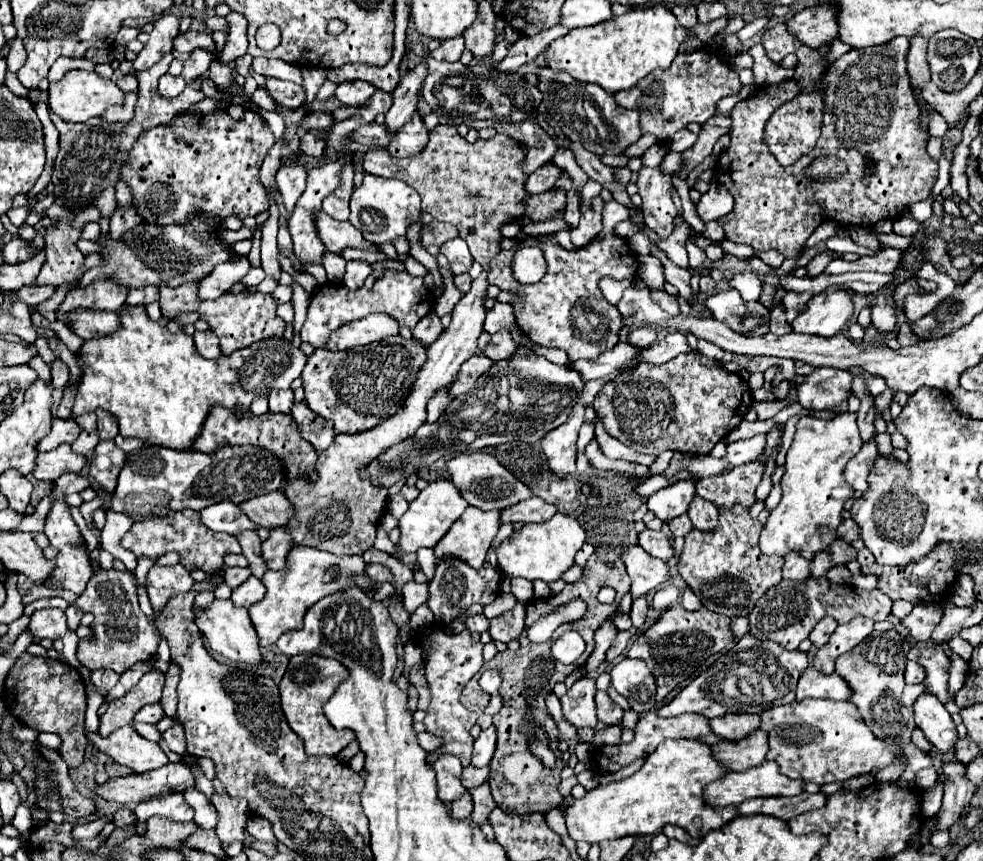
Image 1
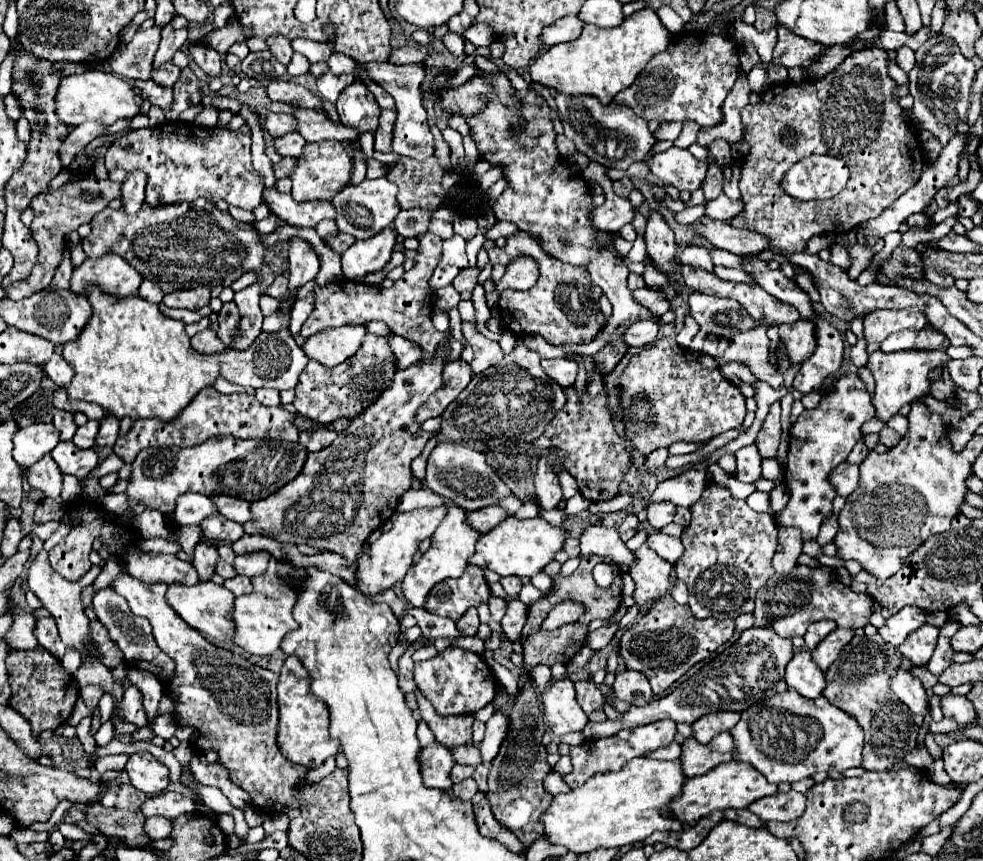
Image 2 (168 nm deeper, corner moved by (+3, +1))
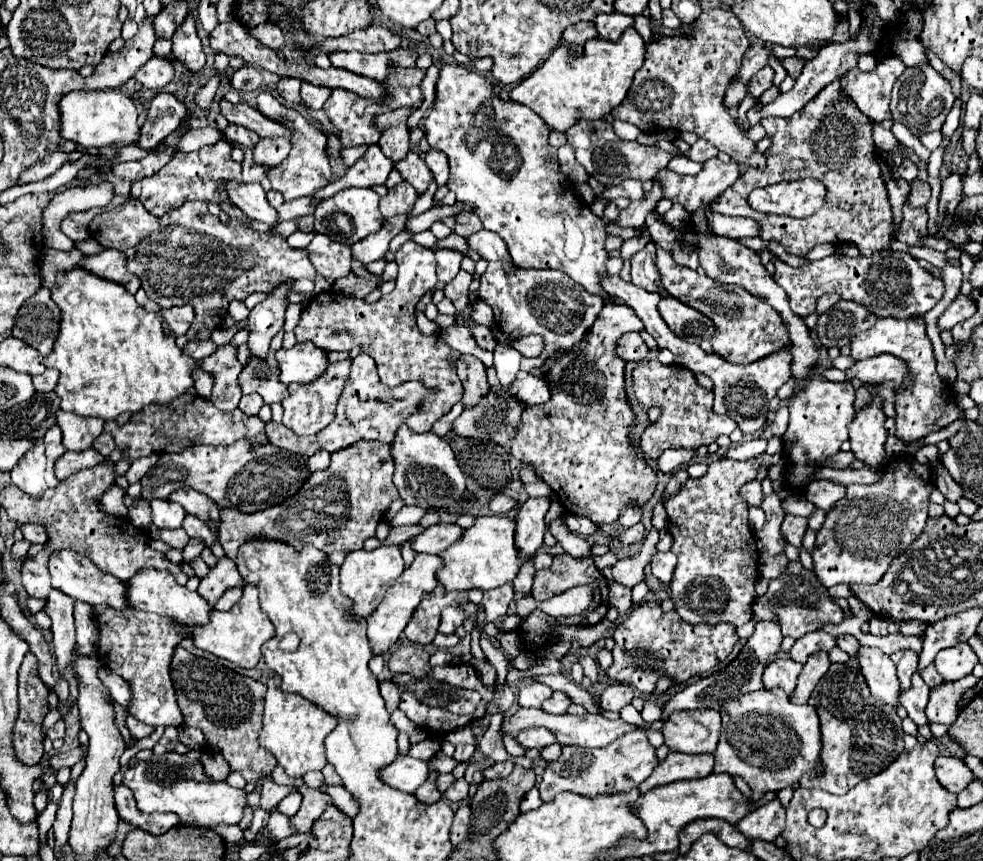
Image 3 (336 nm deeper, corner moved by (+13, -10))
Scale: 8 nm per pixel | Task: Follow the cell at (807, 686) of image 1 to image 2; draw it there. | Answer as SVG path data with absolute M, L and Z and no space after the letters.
M796 651L792 661L788 663L786 669L786 683L790 689L798 691L800 695L814 699L822 697L826 689L826 679L824 671L816 667L808 651Z

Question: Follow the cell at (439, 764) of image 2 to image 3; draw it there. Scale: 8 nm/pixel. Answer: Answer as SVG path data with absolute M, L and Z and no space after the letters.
M398 756L392 764L382 768L378 776L392 788L414 794L416 788L424 784L428 778L428 764L422 760L414 760L410 756Z

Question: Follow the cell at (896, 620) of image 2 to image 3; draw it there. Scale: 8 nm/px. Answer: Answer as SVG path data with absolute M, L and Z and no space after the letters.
M838 636L836 644L840 650L848 652L852 658L854 658L854 652L858 652L858 648L860 648L860 642L854 636Z

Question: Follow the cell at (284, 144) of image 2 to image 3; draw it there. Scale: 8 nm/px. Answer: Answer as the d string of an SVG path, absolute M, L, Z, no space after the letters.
M282 136L260 138L252 152L254 152L252 158L254 158L256 164L274 166L274 164L280 164L288 156L290 142L288 142L288 138L282 138Z

